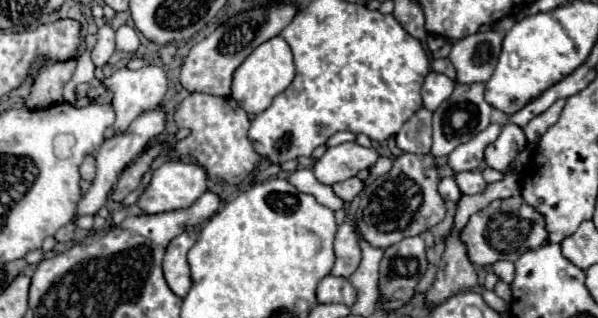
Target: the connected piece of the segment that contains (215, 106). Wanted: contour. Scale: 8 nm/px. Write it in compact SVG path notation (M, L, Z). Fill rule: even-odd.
M192 92L178 104L178 108L174 112L174 120L178 126L188 126L192 130L192 134L188 138L184 138L182 142L176 144L174 152L192 154L194 158L198 158L198 162L208 170L208 174L214 182L238 184L246 176L252 174L256 162L260 160L260 154L254 150L254 146L248 138L250 118L238 106L238 102L234 98Z

